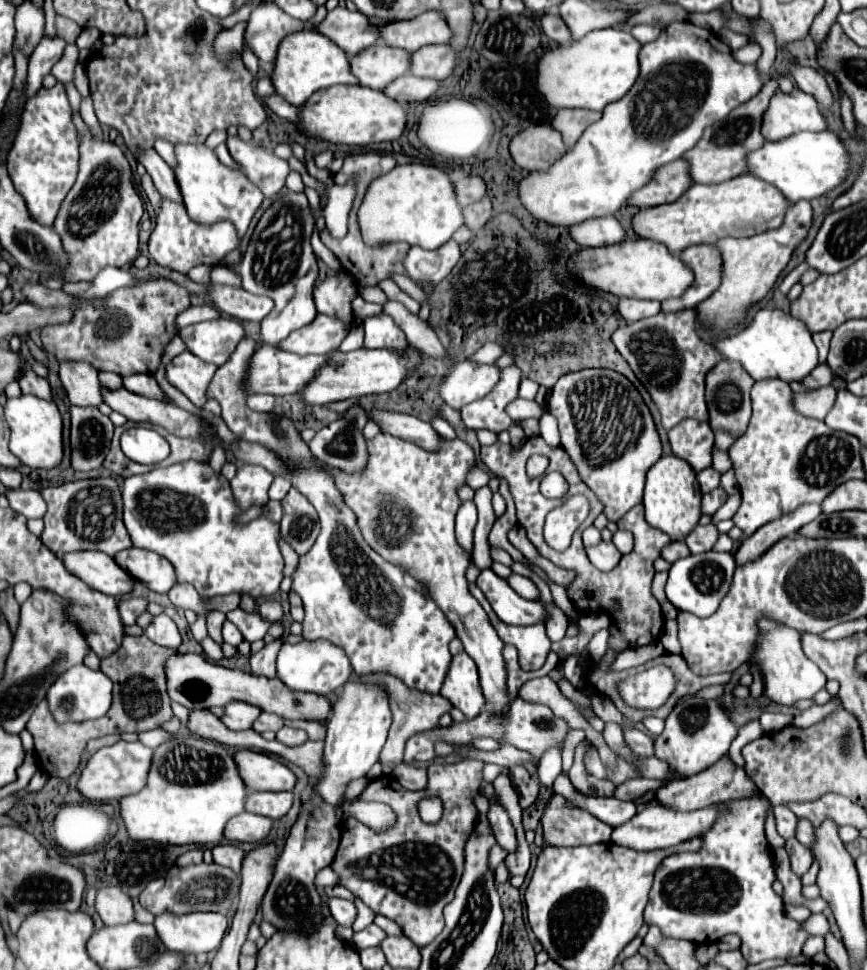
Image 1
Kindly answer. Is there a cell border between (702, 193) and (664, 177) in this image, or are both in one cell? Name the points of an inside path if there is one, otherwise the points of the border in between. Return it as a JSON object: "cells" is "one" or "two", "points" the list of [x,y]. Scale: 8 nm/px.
{"cells":"two","points":[[638,209],[660,206],[663,204],[675,202],[677,198],[682,197],[682,195],[686,193],[688,189],[690,189],[692,183]]}

